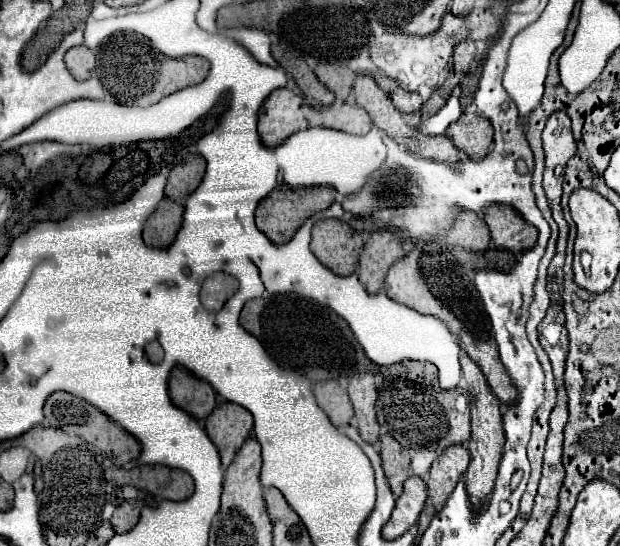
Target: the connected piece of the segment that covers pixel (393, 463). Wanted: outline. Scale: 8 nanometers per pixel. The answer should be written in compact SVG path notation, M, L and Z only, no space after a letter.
M390 435L380 437L380 455L382 455L382 467L386 473L386 479L392 487L392 493L400 495L402 485L404 485L406 477L410 475L410 455Z

